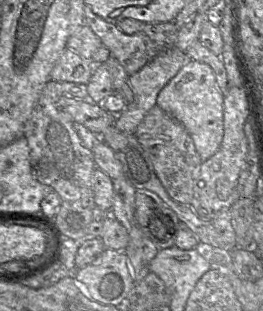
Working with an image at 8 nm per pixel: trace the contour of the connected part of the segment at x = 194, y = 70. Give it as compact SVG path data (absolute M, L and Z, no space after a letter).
M187 60L160 91L156 104L184 126L200 160L205 161L216 153L223 139L223 98L210 66L202 62Z

